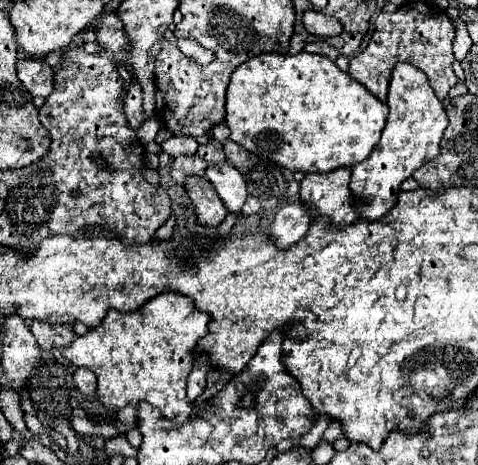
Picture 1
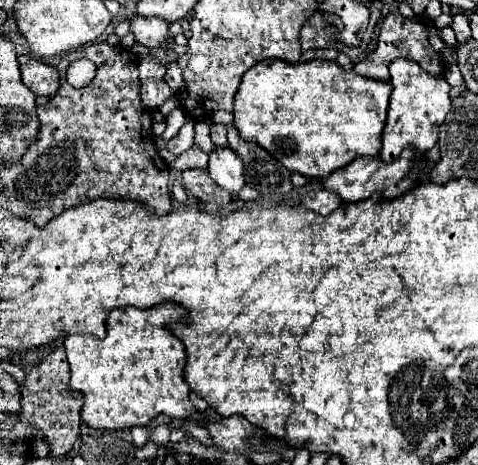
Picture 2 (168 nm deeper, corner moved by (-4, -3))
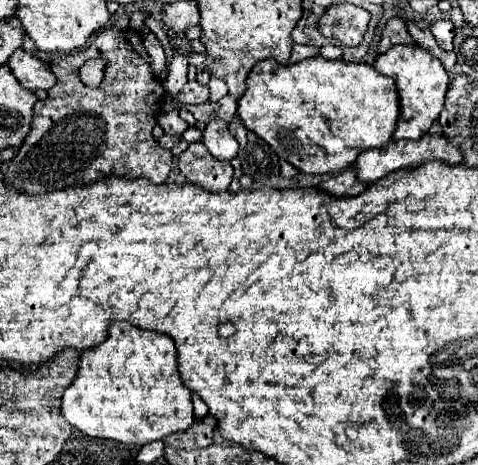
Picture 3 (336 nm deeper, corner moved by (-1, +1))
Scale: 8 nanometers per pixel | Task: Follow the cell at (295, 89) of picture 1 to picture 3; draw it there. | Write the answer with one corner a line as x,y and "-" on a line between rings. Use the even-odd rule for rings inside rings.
314,56
298,64
278,64
276,60
258,62
248,74
248,90
238,100
238,116
244,126
266,140
272,150
306,174
330,174
350,168
360,152
384,146
396,128
400,100
390,76
382,76
370,64
350,64

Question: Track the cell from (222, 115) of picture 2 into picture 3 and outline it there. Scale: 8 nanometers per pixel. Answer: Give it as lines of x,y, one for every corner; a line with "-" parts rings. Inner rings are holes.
214,76
210,78
208,88
210,88
210,102
218,102
222,96
226,96
226,94
228,94
226,84
224,84
220,78
214,78

